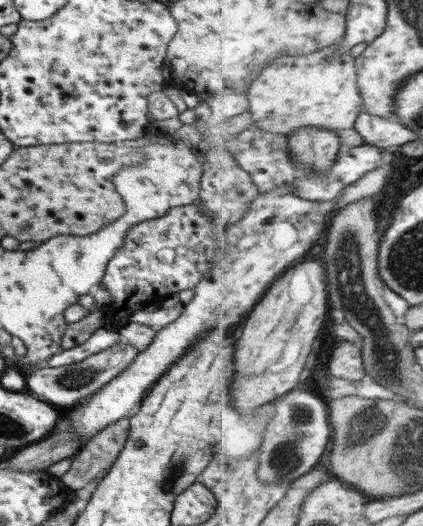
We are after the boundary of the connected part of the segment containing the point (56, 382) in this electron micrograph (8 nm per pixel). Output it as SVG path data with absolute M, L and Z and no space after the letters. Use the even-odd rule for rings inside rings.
M125 338L120 339L121 341L113 347L85 358L82 363L68 363L67 367L56 368L43 365L38 370L26 374L25 392L38 400L62 407L80 404L124 372L139 355L140 351L133 344L130 344Z

